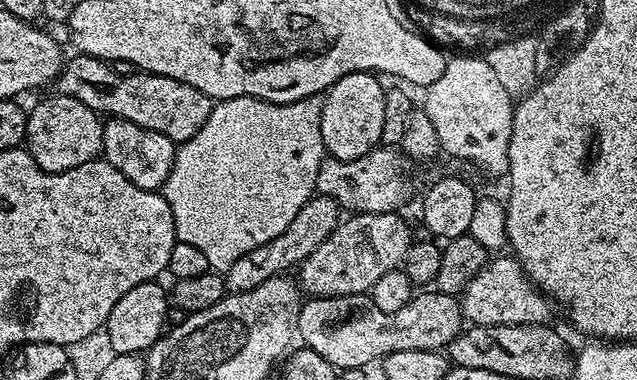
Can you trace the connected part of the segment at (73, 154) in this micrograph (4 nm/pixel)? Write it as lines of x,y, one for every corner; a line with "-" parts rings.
53,93
52,98
44,98
36,107
28,110
28,123
24,133
24,142
30,156
46,172
66,172
70,168
78,168
78,164
93,162
102,154
102,132
104,131
104,122
101,115
95,110
86,108
82,100
71,98
65,94

